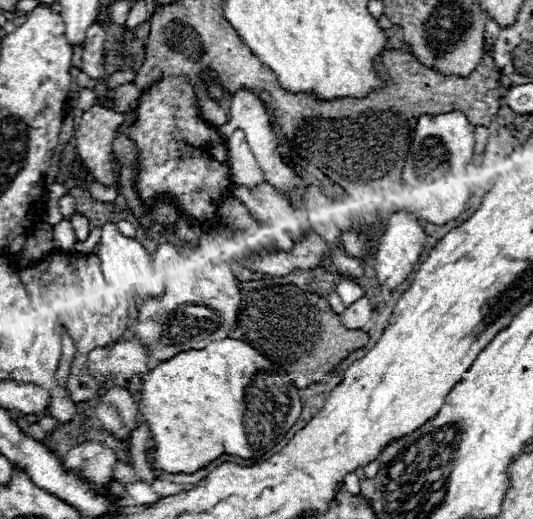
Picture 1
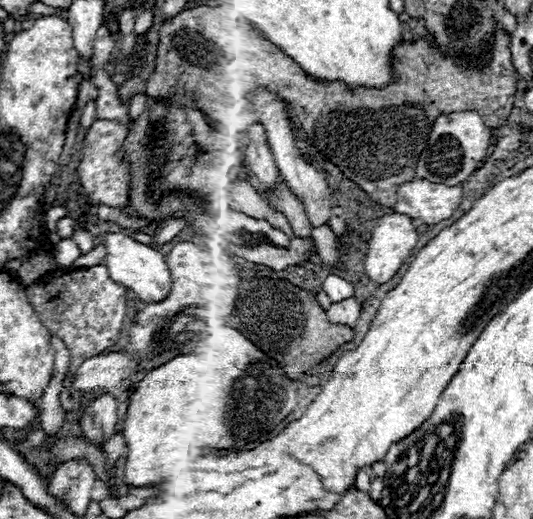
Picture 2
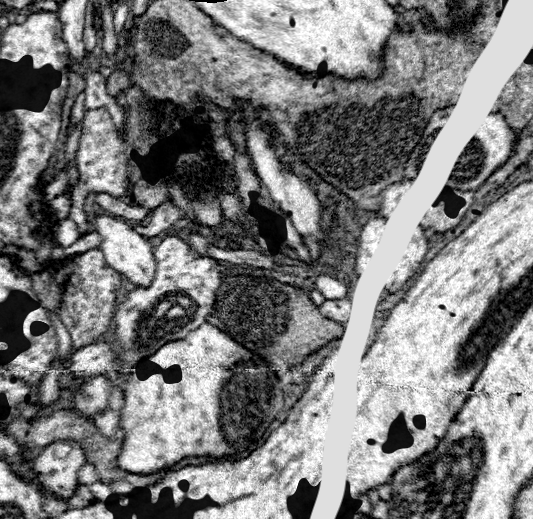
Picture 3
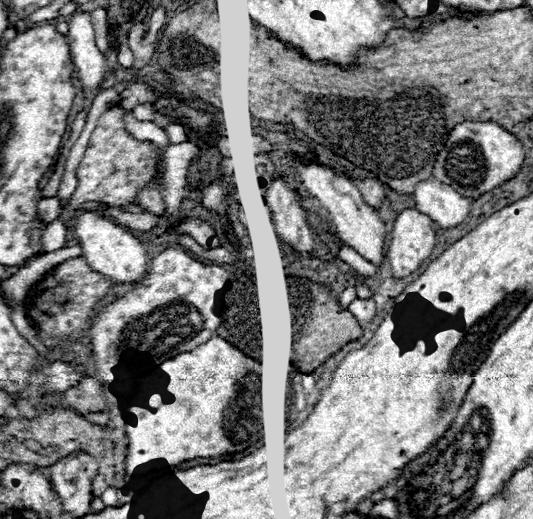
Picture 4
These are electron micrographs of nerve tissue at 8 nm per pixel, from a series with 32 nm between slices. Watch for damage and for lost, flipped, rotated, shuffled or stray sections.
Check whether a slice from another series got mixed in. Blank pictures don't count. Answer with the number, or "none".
none

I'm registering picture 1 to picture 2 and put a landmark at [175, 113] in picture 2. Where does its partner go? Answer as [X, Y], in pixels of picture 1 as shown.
[167, 108]

